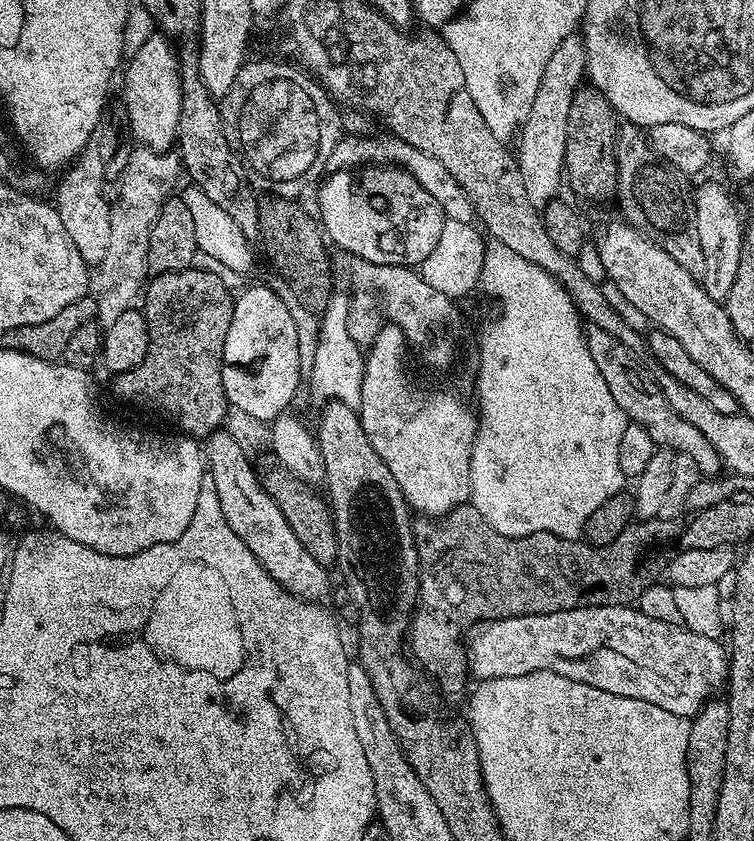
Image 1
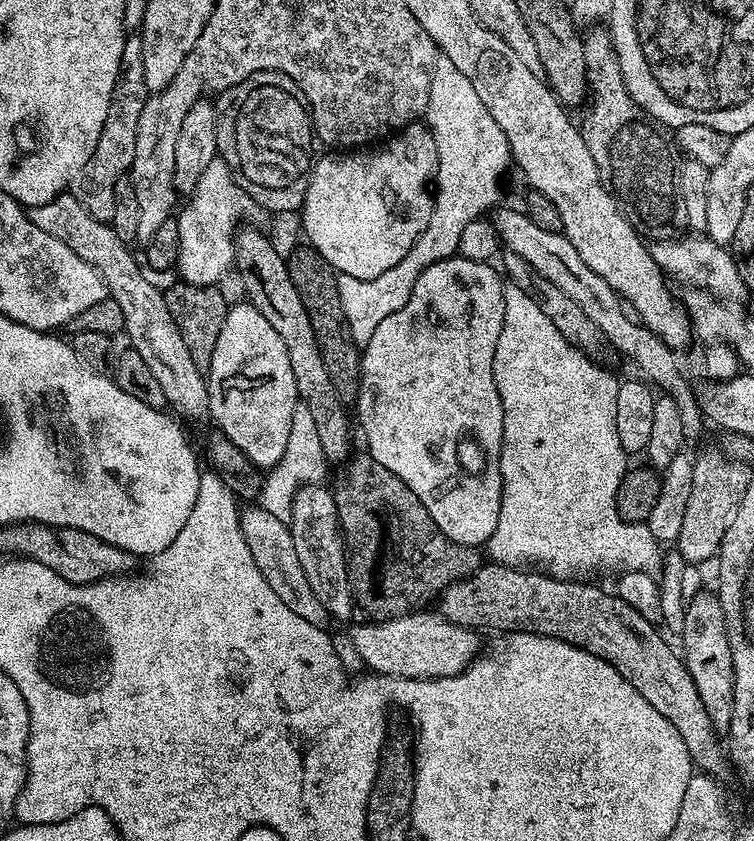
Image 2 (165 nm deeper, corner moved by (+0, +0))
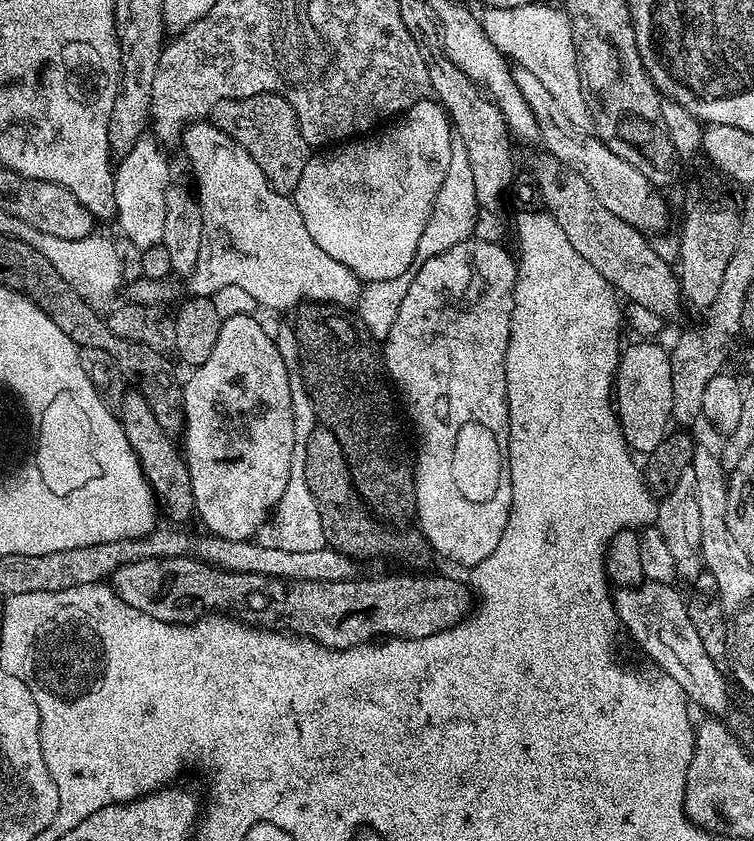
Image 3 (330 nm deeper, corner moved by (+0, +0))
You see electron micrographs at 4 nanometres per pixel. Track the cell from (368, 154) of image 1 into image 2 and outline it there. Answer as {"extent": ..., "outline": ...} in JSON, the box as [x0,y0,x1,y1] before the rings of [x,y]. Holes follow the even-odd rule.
{"extent":[490,207,706,442],"outline":[[[497,207],[490,216],[491,224],[499,236],[499,243],[507,251],[518,254],[518,258],[522,258],[538,274],[542,274],[542,278],[554,282],[554,286],[558,286],[562,294],[567,294],[574,302],[578,302],[578,306],[582,306],[590,322],[594,322],[594,326],[602,330],[607,343],[611,347],[613,344],[622,355],[629,356],[663,395],[675,401],[682,413],[682,434],[685,441],[692,442],[698,439],[704,432],[706,417],[696,400],[694,388],[688,385],[688,380],[680,369],[680,360],[676,357],[679,356],[677,349],[666,346],[662,338],[658,338],[651,330],[633,319],[625,301],[612,289],[610,282],[594,274],[594,270],[590,270],[586,262],[582,262],[582,254],[574,250],[574,242],[570,242],[563,231],[542,230],[542,226],[537,226],[529,218],[527,211],[520,209],[519,212],[516,208],[504,207]]]}

